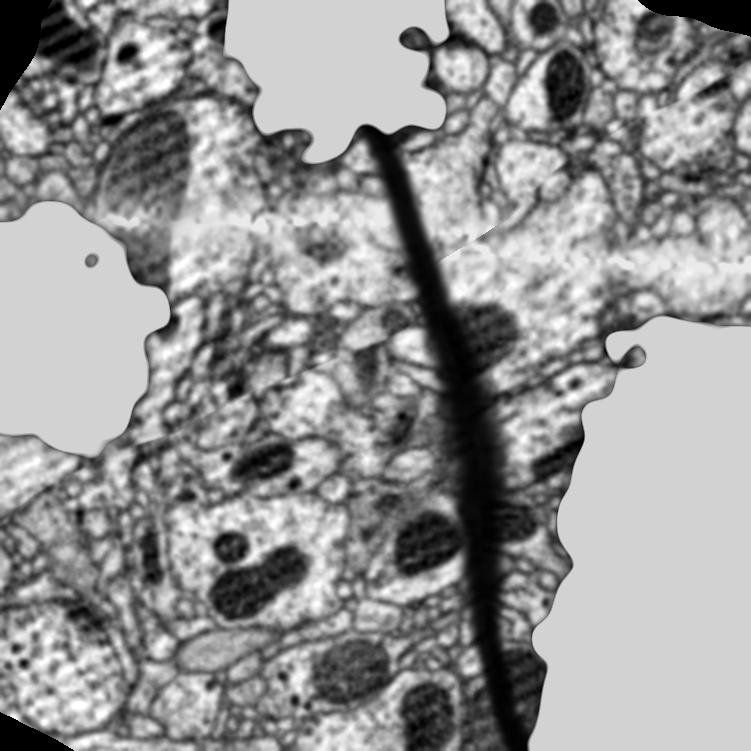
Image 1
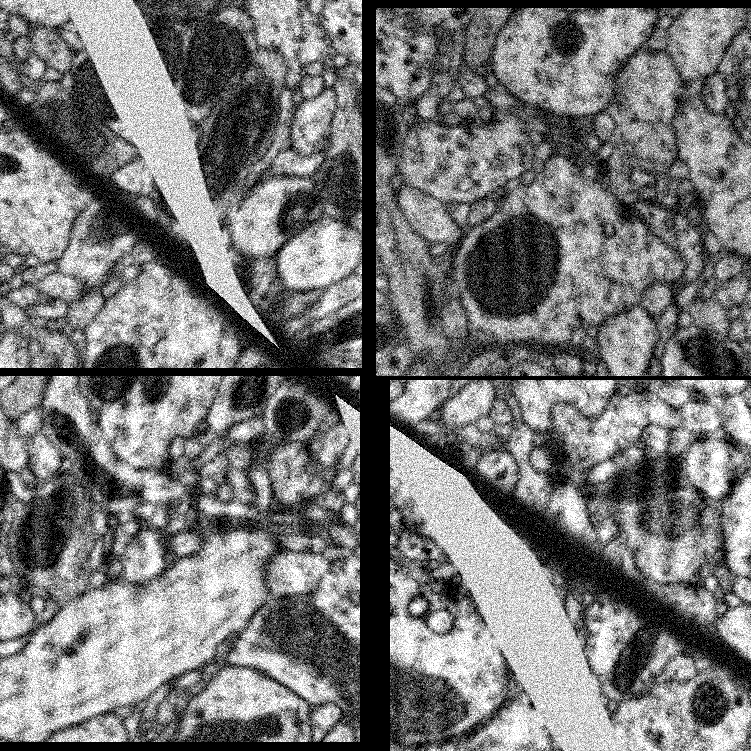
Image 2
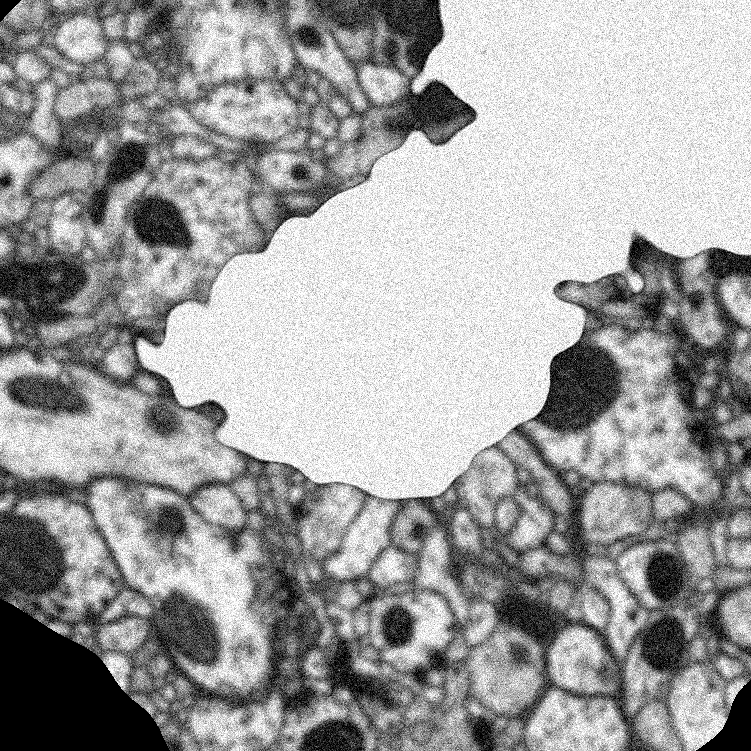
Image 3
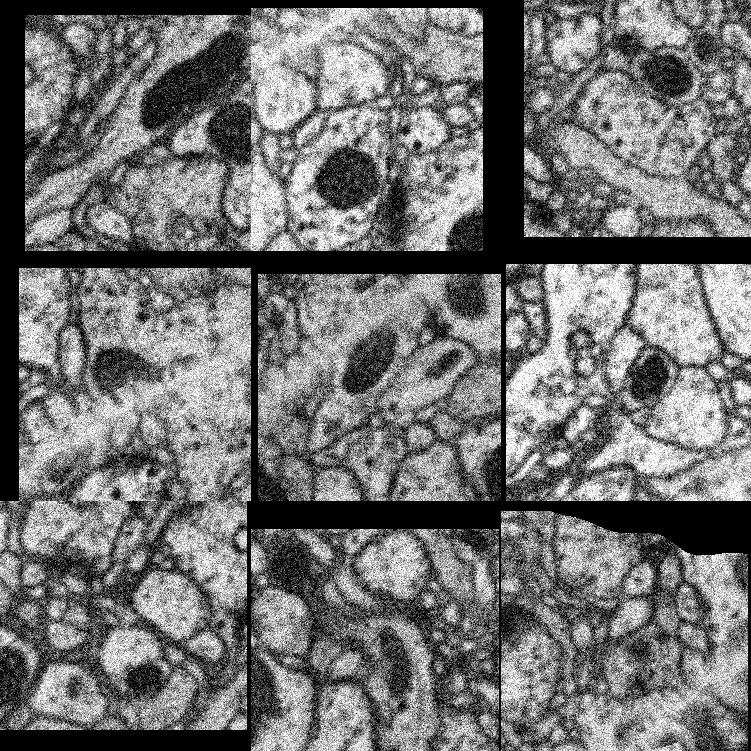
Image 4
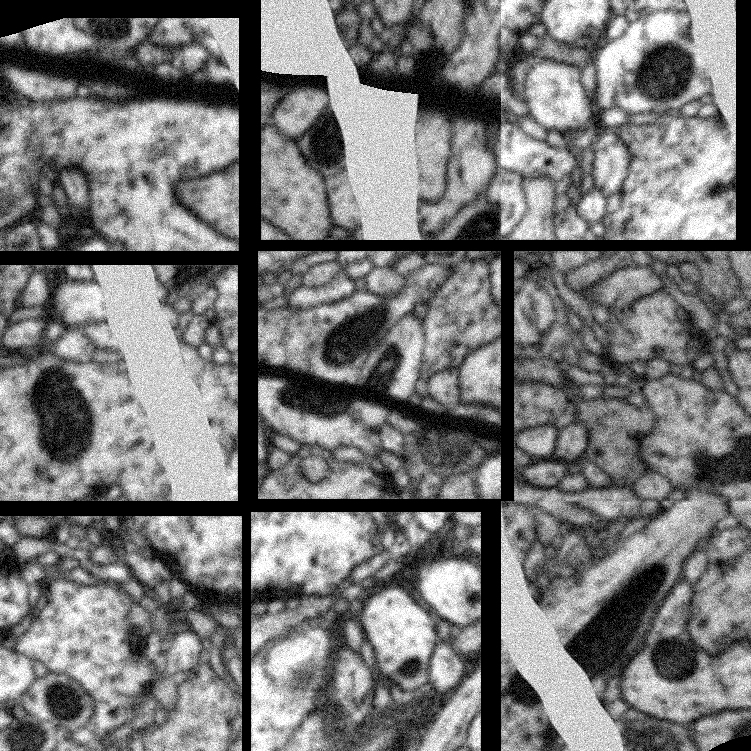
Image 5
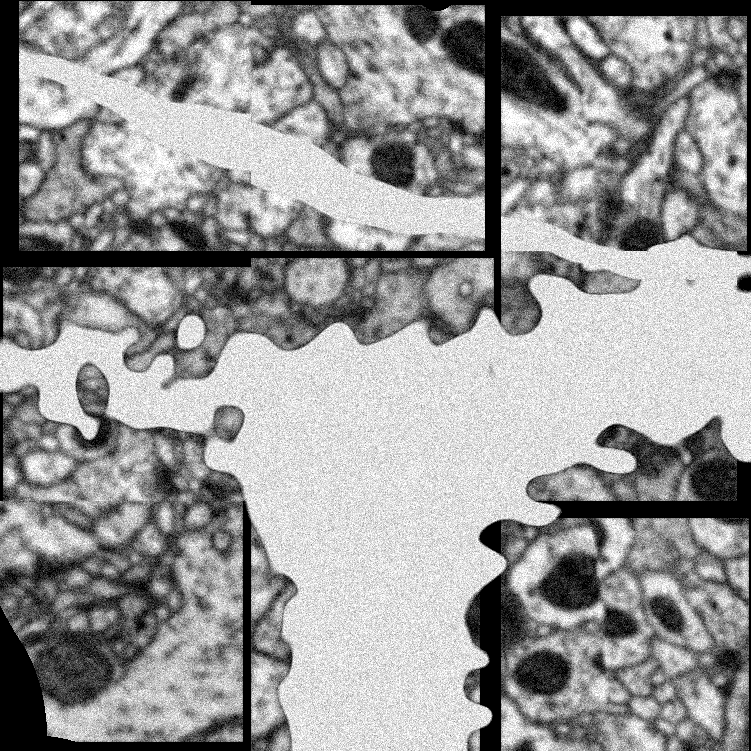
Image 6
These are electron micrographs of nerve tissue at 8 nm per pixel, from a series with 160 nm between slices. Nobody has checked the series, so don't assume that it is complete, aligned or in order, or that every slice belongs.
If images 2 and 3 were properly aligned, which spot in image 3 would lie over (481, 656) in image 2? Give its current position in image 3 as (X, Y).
(271, 651)

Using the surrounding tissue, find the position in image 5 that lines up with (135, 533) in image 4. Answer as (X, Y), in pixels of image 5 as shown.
(323, 589)

